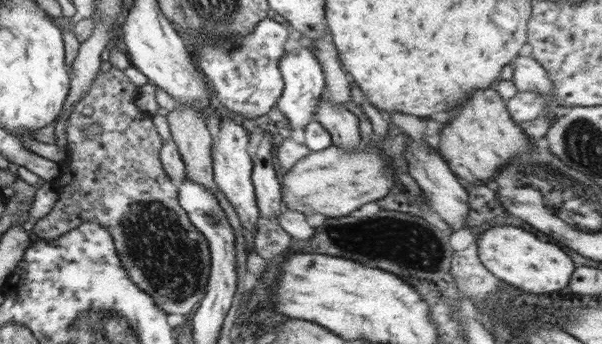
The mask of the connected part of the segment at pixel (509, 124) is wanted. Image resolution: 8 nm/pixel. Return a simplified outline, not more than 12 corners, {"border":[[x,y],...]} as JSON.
{"border":[[495,88],[451,108],[438,151],[464,183],[533,144]]}

